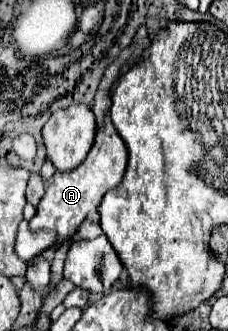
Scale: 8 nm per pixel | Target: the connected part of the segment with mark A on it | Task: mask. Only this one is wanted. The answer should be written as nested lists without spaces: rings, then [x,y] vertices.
[[[105,117],[105,127],[97,131],[95,145],[87,155],[87,159],[83,161],[83,165],[79,165],[79,169],[71,173],[53,175],[53,181],[47,185],[43,199],[37,205],[35,217],[29,221],[31,231],[41,231],[41,229],[55,231],[57,233],[55,247],[69,241],[77,233],[77,227],[85,221],[89,211],[95,211],[99,207],[103,195],[121,183],[125,169],[127,169],[127,147],[119,137],[117,129],[113,127],[111,119]]]

